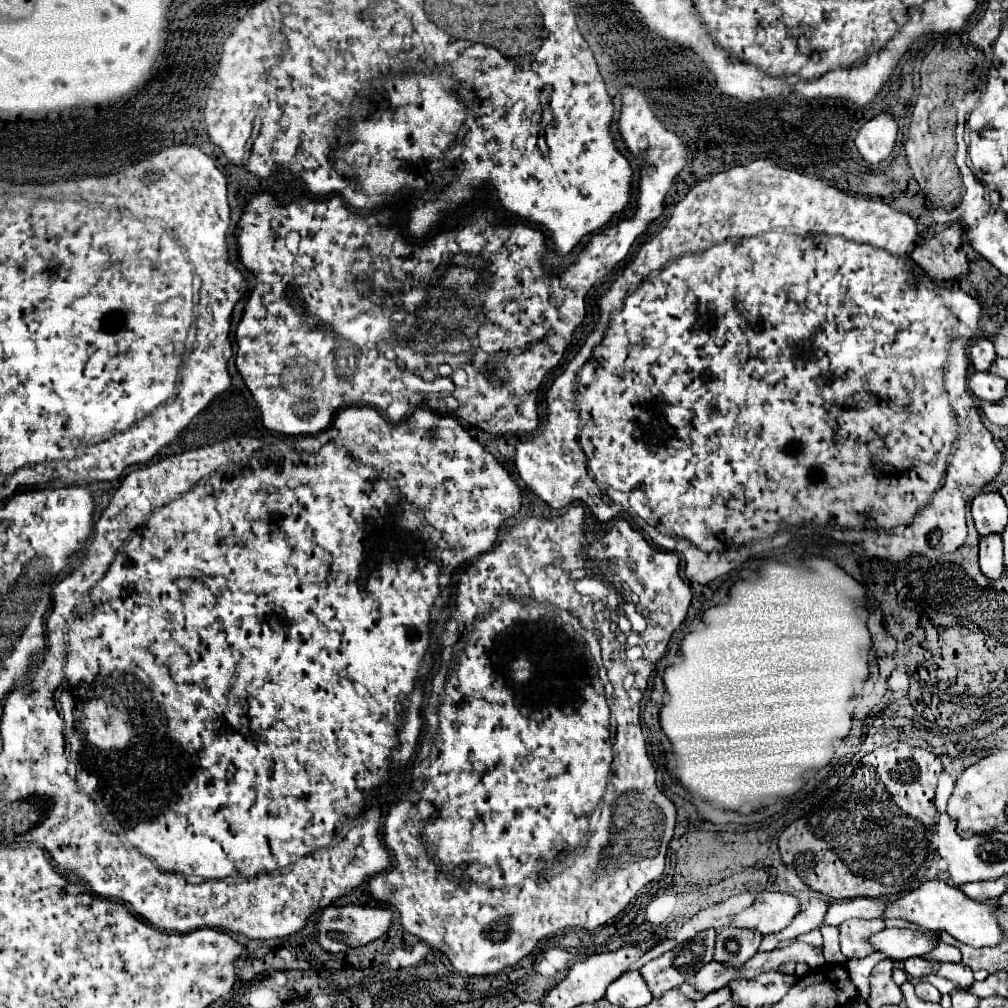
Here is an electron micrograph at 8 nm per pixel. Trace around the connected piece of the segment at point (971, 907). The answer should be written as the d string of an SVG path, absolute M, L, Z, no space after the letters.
M924 881L916 889L912 889L908 895L888 901L882 917L884 919L902 919L912 921L914 925L928 929L928 931L946 931L954 939L972 945L972 947L992 947L1002 943L1006 937L1002 935L998 923L996 923L996 901L972 901L966 897L958 887L946 885L944 881Z

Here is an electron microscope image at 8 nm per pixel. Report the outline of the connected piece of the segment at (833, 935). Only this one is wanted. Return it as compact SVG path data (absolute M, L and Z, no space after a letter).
M822 924L820 926L822 939L824 939L824 959L826 963L844 963L846 957L840 951L839 930L835 926Z

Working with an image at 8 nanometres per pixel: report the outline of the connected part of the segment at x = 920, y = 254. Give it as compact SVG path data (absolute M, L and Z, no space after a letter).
M950 225L930 241L914 249L912 259L932 277L942 281L956 281L968 273L968 259L962 249L962 227Z

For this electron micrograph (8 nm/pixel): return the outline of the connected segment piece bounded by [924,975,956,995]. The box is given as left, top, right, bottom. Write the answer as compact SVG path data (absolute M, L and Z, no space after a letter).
M928 975L928 977L924 977L928 983L932 983L942 995L946 995L946 993L952 993L954 989L956 989L956 985L952 983L952 981L946 981L946 979L942 979L942 977L938 977L938 975Z

